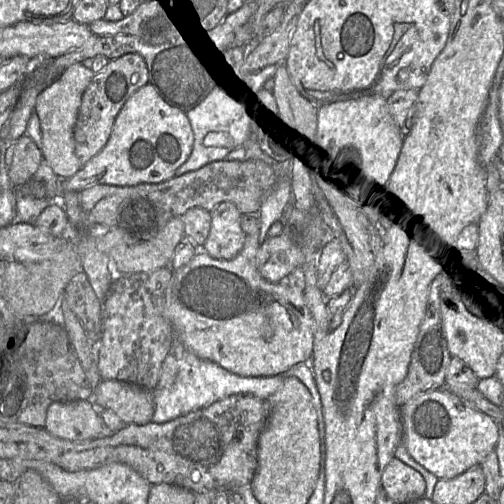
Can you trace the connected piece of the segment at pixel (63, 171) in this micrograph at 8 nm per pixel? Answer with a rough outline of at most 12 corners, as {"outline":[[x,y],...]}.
{"outline":[[75,63],[36,97],[42,155],[61,179],[82,167],[74,127],[94,74]]}

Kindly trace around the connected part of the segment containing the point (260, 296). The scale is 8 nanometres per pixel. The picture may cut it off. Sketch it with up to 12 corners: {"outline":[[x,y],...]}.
{"outline":[[256,263],[172,270],[163,315],[189,352],[240,376],[310,362],[303,292]]}

